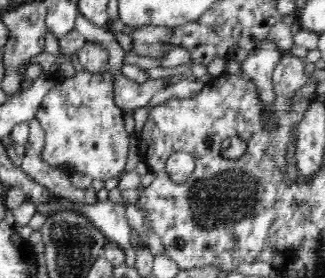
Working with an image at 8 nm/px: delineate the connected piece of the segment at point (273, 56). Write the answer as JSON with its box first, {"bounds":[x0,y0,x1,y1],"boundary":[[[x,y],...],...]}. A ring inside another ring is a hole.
{"bounds":[241,39,282,131],"boundary":[[[263,39],[249,56],[241,63],[242,70],[255,81],[257,95],[263,101],[263,127],[274,131],[274,90],[272,87],[272,74],[276,64],[281,60],[282,50],[269,39]]]}

